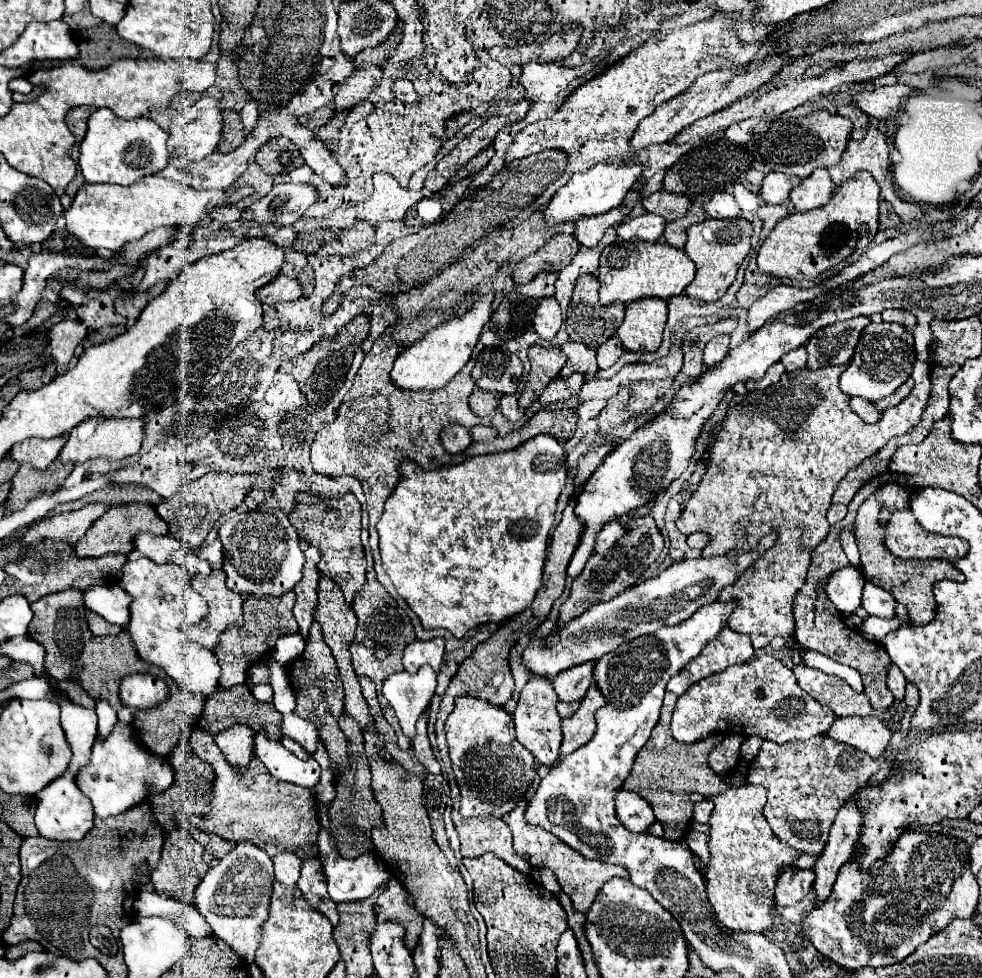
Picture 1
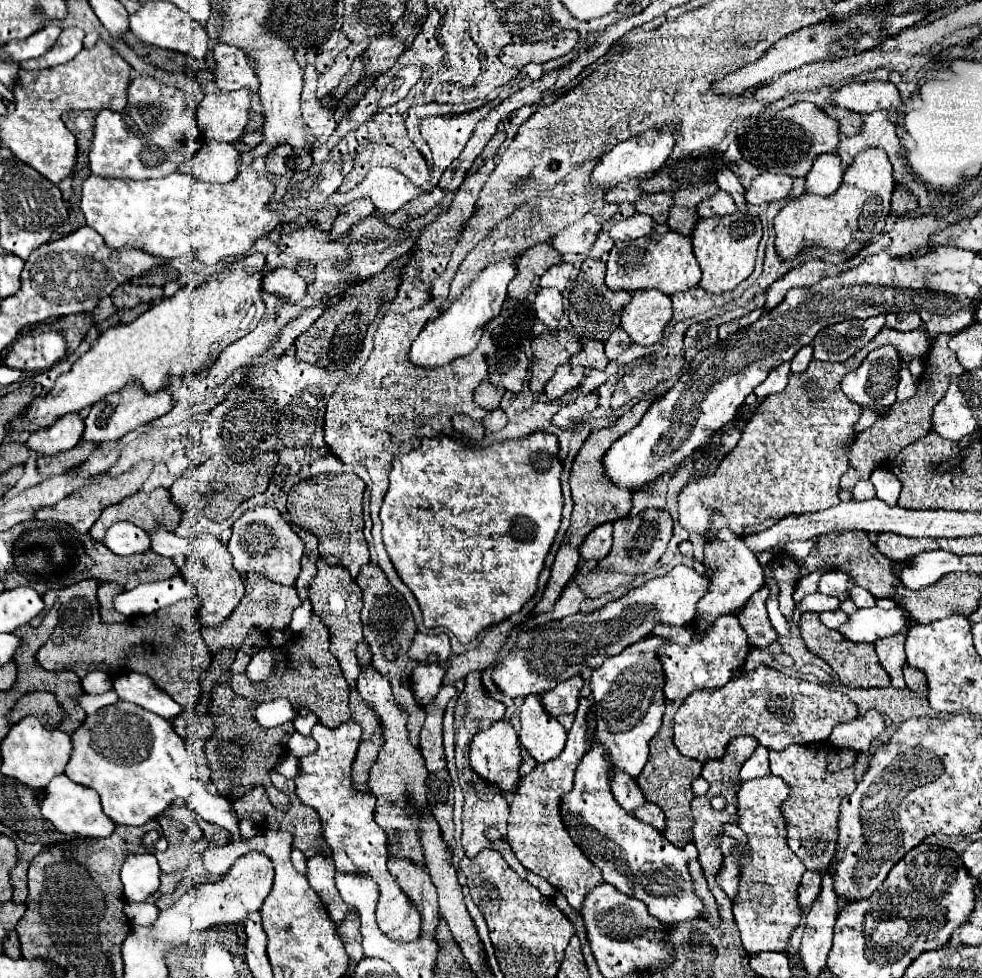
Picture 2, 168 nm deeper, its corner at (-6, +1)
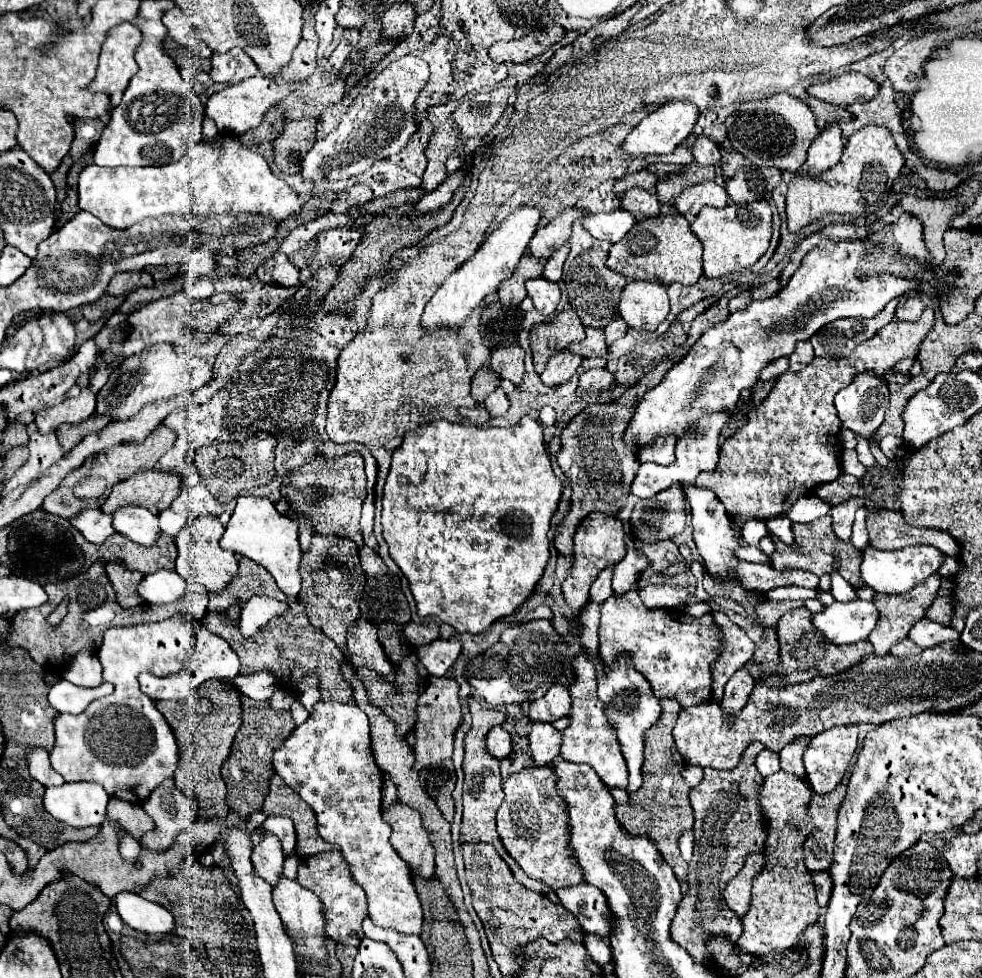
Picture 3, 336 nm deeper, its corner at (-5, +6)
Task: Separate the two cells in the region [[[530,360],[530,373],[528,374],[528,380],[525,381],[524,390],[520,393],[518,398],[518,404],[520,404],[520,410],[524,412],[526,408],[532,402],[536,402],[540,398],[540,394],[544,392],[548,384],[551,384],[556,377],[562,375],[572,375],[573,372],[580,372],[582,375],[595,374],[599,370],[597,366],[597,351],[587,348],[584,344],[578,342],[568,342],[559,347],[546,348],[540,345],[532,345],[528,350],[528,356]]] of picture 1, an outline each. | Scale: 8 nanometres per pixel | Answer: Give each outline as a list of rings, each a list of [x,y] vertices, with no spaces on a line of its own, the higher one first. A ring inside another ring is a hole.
[[[573,341],[564,344],[561,349],[567,357],[566,365],[561,370],[562,375],[572,375],[573,372],[580,372],[586,376],[595,374],[599,370],[597,351]]]
[[[532,345],[528,350],[530,360],[530,373],[525,381],[524,390],[520,393],[518,404],[524,412],[532,402],[540,398],[548,384],[556,377],[562,376],[561,370],[566,365],[567,357],[559,347],[546,348],[540,345]]]

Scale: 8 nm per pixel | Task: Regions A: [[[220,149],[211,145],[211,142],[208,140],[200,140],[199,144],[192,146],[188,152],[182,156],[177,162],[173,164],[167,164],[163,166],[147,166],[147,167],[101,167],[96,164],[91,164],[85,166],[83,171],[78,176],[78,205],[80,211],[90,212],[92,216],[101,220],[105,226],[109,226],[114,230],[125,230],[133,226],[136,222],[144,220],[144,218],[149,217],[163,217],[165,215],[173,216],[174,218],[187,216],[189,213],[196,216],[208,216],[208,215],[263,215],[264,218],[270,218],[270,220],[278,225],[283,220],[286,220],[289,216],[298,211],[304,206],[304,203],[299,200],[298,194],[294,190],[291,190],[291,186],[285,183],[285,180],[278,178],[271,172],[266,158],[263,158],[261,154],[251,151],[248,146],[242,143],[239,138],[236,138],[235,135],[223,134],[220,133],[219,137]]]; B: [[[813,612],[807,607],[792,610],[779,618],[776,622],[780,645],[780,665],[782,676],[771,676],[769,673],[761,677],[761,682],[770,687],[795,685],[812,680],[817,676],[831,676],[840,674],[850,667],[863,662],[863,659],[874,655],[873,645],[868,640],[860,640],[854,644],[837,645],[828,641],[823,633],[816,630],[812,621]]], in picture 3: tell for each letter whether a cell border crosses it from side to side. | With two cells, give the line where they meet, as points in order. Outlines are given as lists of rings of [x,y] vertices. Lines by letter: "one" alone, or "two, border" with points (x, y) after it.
A: one
B: one

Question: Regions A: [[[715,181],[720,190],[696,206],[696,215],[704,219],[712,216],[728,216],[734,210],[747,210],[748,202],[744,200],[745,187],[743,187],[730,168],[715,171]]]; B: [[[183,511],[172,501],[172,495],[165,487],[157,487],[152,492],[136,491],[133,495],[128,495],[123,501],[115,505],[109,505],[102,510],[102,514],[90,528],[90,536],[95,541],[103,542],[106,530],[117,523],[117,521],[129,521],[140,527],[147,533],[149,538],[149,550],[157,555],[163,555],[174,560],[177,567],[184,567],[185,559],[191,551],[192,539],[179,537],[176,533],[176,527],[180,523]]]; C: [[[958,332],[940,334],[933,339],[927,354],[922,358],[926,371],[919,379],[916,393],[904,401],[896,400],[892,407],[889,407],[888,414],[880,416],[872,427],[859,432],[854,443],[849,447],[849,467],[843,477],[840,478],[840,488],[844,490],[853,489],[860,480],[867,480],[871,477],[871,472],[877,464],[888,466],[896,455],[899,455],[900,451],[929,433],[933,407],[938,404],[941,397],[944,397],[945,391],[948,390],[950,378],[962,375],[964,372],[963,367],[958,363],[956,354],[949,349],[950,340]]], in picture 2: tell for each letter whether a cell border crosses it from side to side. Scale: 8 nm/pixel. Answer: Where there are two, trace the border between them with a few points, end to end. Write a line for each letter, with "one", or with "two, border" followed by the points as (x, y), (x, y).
A: two, border (720, 190), (723, 189), (731, 197), (737, 209)
B: two, border (145, 532), (158, 522), (167, 530), (174, 532)
C: one

